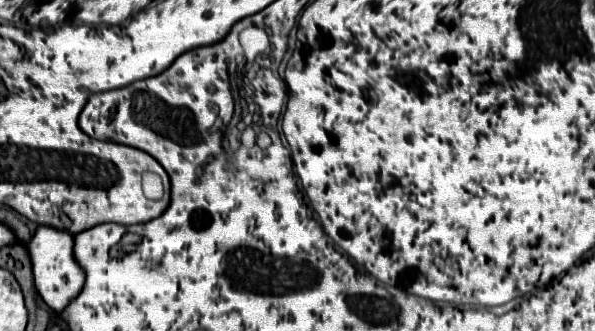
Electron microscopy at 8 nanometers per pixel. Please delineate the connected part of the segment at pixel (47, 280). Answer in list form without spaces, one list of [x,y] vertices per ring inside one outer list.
[[[39,226],[31,242],[27,244],[27,250],[31,254],[33,262],[33,276],[35,276],[35,286],[41,298],[53,308],[55,312],[61,312],[71,298],[79,294],[79,288],[83,288],[83,270],[73,258],[73,236],[65,230],[55,230],[47,226]]]

